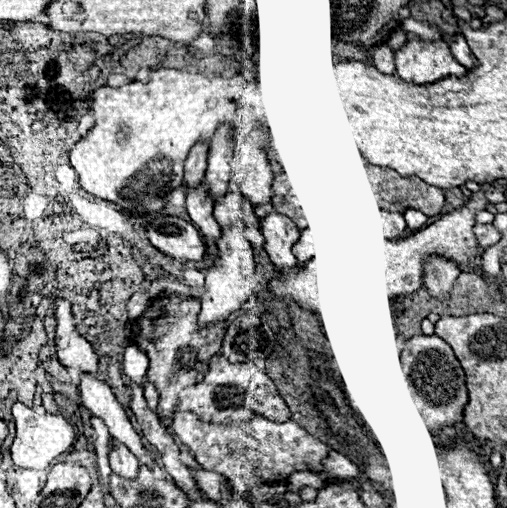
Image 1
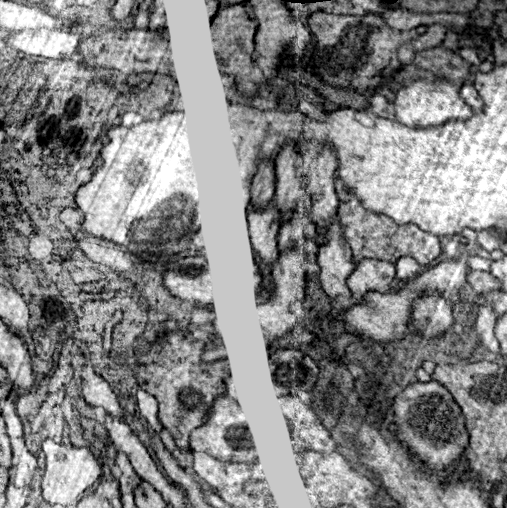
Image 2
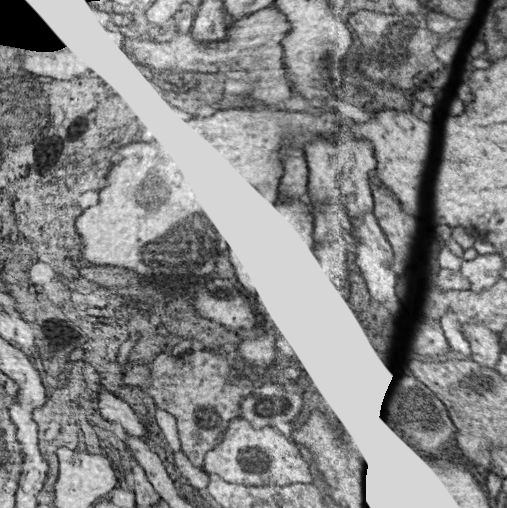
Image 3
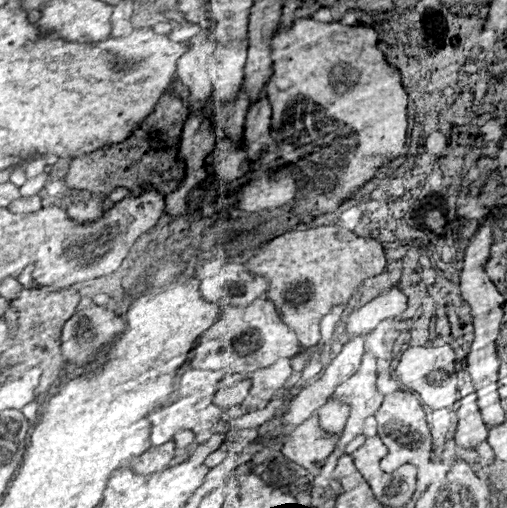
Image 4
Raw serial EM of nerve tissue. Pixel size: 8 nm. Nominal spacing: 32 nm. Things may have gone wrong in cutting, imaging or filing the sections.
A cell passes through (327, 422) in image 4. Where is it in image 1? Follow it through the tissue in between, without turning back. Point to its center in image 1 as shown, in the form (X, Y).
(121, 461)

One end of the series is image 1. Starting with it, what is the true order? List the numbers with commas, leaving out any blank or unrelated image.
1, 2, 3, 4

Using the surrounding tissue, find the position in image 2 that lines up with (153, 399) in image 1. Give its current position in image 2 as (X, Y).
(168, 439)

